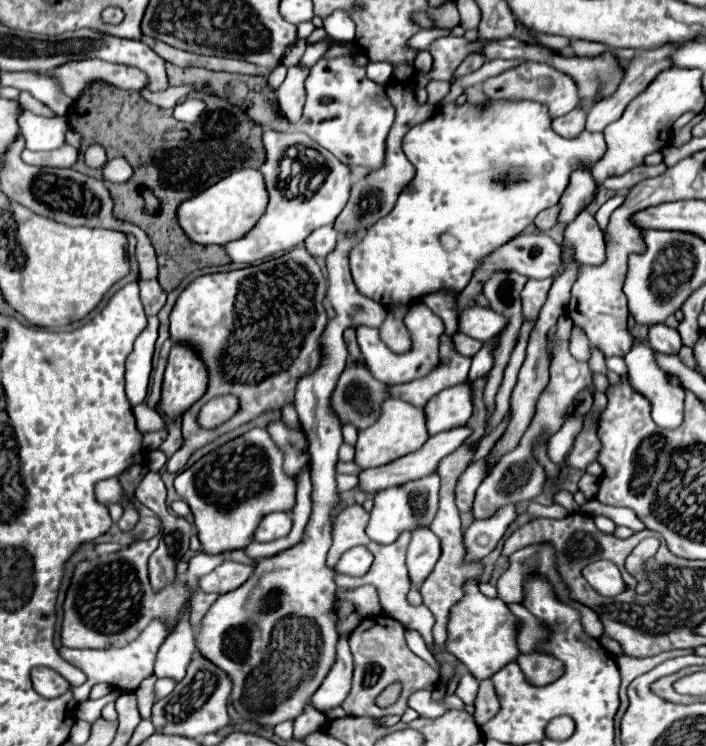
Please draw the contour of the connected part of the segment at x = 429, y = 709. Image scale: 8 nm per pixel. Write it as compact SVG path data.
M417 690L409 696L409 708L419 712L423 718L439 718L449 710L459 708L459 698L457 696L447 696L444 702L433 702L431 690Z

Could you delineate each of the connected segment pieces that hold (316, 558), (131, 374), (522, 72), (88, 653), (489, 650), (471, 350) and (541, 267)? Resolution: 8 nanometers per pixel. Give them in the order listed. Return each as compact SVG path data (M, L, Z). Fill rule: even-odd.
M341 236L335 252L327 256L327 298L333 304L335 318L329 320L319 340L319 368L299 380L293 400L299 420L303 428L307 428L307 436L311 436L309 456L313 512L305 526L303 540L271 558L261 558L255 572L243 586L217 598L217 602L203 616L203 628L197 634L197 648L203 656L231 676L231 702L237 714L243 720L253 720L261 726L277 726L283 720L295 720L335 662L335 644L339 638L337 618L331 612L335 580L329 576L329 568L325 568L325 556L331 546L331 510L339 502L335 488L335 464L343 436L339 416L331 406L331 394L347 366L343 332L359 326L377 328L385 316L385 308L363 296L353 284L347 252L355 242L357 236Z
M149 316L145 330L139 334L139 338L133 344L131 354L127 356L125 394L127 394L127 400L131 402L131 406L141 404L147 394L147 384L149 384L149 376L151 376L153 346L157 340L157 328L159 328L157 316Z
M523 62L495 78L489 78L483 82L483 92L491 100L533 100L549 108L551 118L559 118L567 112L571 112L577 104L577 88L575 82L569 76L563 76L563 72L557 72L555 68L547 68L545 64L537 62Z
M155 618L149 622L149 626L139 634L139 638L135 638L131 644L123 646L123 648L103 648L103 650L91 650L91 648L59 648L61 658L65 658L67 662L71 662L73 666L83 670L83 660L89 660L89 670L87 670L87 682L81 686L69 686L69 690L73 692L77 702L85 702L89 698L89 690L99 684L105 682L113 688L123 688L123 690L135 690L143 678L147 678L149 674L153 674L153 660L155 660L155 652L159 650L159 646L163 644L163 640L167 638L167 624L161 618Z
M467 580L463 584L463 592L463 600L459 600L459 604L455 604L455 608L451 608L449 614L445 650L453 654L477 680L485 680L519 656L515 644L517 620L503 600L487 598L485 594L481 594L479 582Z
M455 332L455 336L453 336L453 344L455 344L455 348L457 348L459 354L469 356L469 358L475 356L475 354L481 350L481 346L483 346L483 342L473 340L473 338L469 338L469 336L461 334L461 332Z
M545 232L517 236L517 238L509 240L507 244L499 246L499 250L491 252L491 256L487 256L487 260L483 260L483 264L479 264L479 270L473 274L467 288L463 288L459 294L459 310L463 310L465 306L475 302L475 296L481 292L483 282L491 276L493 270L515 270L527 278L551 278L551 276L555 276L559 266L561 266L561 246L553 238L549 238Z

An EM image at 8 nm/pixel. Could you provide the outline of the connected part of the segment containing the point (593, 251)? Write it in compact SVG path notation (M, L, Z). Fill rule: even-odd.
M583 210L567 228L563 248L573 246L575 256L581 264L599 266L605 260L605 238L599 230L593 214Z

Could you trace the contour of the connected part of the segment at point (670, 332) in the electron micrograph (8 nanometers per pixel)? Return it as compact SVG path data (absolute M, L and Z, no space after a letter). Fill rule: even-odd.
M665 324L649 326L649 344L653 350L657 350L661 354L677 354L679 348L683 346L679 332Z

